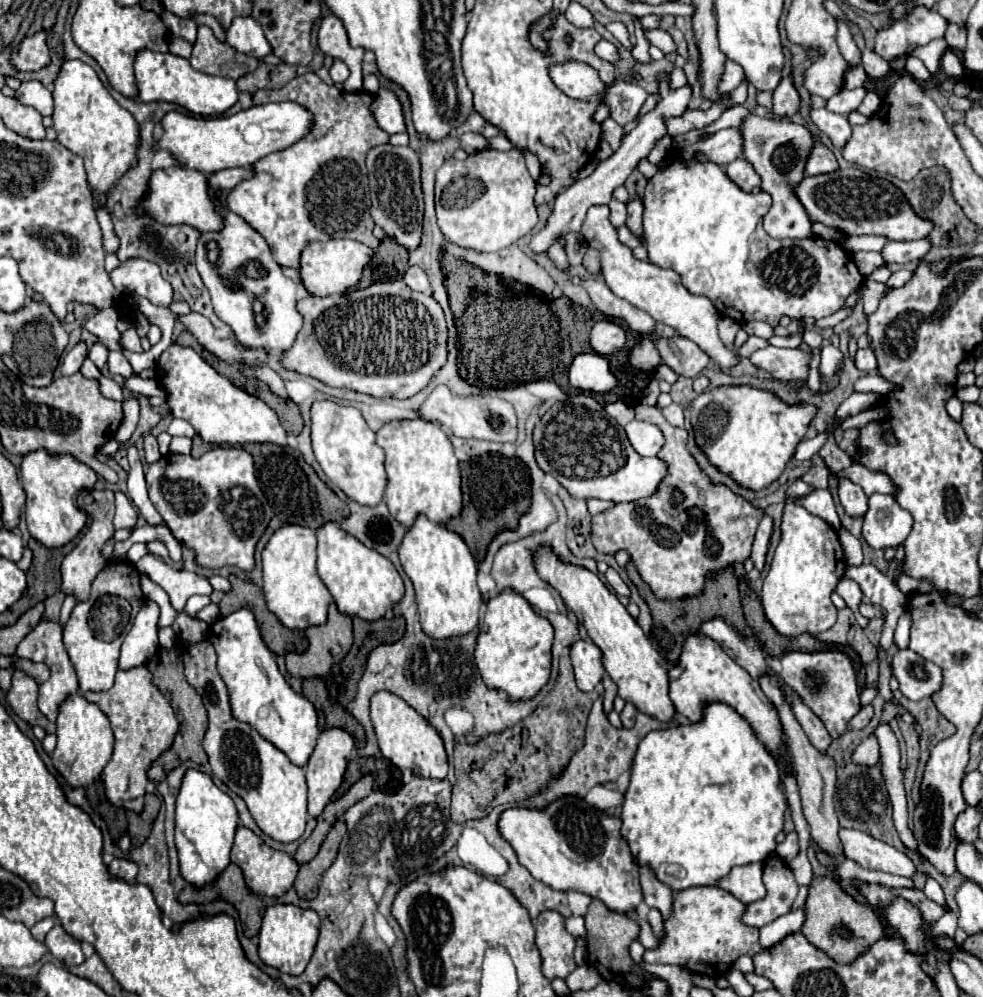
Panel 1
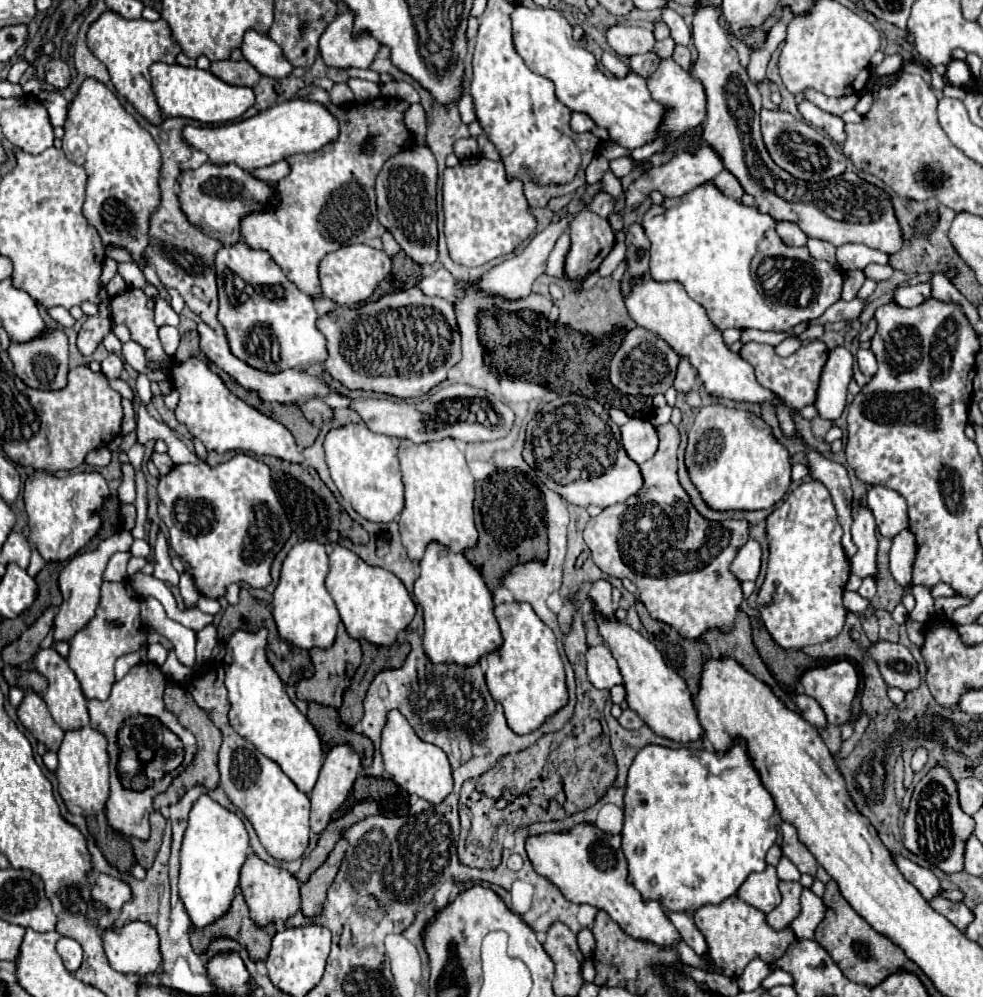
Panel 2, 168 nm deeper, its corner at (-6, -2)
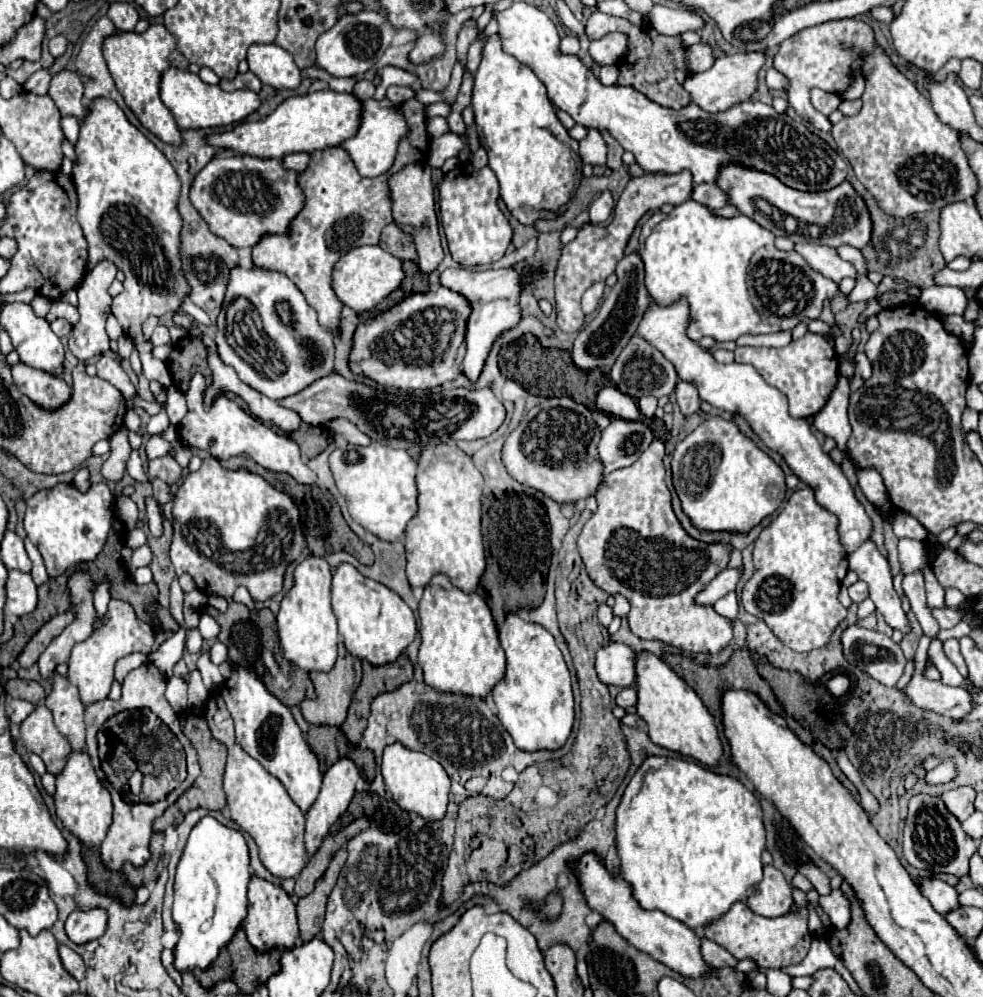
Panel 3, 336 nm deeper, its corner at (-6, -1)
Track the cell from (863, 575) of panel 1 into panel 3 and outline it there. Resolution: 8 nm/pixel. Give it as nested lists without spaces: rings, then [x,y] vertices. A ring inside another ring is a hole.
[[[858,580],[856,584],[852,584],[852,586],[848,588],[848,594],[850,594],[850,600],[852,600],[852,602],[860,604],[864,598],[868,598],[868,586],[866,586],[866,582]]]

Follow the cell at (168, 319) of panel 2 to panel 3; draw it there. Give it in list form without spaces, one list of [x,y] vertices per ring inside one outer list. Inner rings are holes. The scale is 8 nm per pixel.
[[[156,326],[154,334],[152,334],[152,346],[162,346],[162,344],[172,344],[168,328],[166,326]]]

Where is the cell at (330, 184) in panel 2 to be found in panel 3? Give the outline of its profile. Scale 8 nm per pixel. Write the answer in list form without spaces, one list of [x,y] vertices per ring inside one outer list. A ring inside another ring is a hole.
[[[416,98],[402,104],[402,112],[410,122],[410,138],[398,146],[398,156],[390,172],[375,178],[362,178],[342,148],[328,148],[312,154],[312,162],[300,174],[300,188],[306,196],[306,206],[290,224],[288,234],[268,234],[254,246],[254,266],[282,272],[306,296],[306,302],[318,312],[318,322],[332,334],[340,334],[342,302],[332,290],[332,268],[352,248],[364,244],[378,244],[380,232],[392,222],[392,201],[388,179],[408,164],[426,164],[428,160],[428,132],[426,132],[426,106]]]

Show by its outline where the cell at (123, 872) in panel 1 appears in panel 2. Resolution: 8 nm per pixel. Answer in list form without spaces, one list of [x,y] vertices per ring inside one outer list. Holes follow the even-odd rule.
[[[100,873],[96,877],[92,897],[106,903],[106,909],[110,911],[110,915],[118,915],[118,911],[130,899],[130,895],[132,895],[130,885],[124,879],[116,879],[106,873]]]

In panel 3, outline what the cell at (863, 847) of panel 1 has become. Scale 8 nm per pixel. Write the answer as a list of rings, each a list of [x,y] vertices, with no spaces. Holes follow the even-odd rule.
[[[916,878],[916,882],[920,886],[920,892],[928,898],[928,902],[932,904],[932,908],[938,914],[946,916],[948,912],[960,908],[958,892],[954,886],[942,882],[942,880],[928,880],[928,878]]]

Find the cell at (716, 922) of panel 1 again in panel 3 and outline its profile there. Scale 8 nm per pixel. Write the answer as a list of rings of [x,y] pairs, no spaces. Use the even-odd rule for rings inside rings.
[[[798,892],[798,910],[790,912],[782,918],[764,918],[754,914],[744,902],[736,902],[726,916],[722,916],[718,922],[704,928],[704,936],[722,948],[726,948],[730,954],[734,954],[738,960],[752,958],[762,968],[784,968],[790,964],[800,964],[804,956],[810,950],[812,934],[808,930],[808,898],[806,892]]]

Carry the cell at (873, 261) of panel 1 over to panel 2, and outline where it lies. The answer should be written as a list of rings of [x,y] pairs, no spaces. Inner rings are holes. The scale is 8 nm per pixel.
[[[870,263],[866,269],[864,269],[864,275],[868,277],[868,279],[872,279],[872,281],[886,281],[886,279],[890,279],[892,275],[894,275],[894,267],[890,267],[890,265],[878,265],[878,263]]]

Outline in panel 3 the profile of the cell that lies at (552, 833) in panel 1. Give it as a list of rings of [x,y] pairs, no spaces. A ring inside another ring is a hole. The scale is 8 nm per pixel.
[[[584,854],[582,862],[574,862],[574,870],[578,870],[578,880],[582,882],[582,890],[586,890],[586,902],[592,910],[600,912],[608,922],[614,924],[616,932],[626,938],[632,946],[646,952],[654,960],[662,962],[670,970],[678,972],[686,978],[704,978],[708,972],[716,972],[716,968],[708,966],[700,952],[700,938],[686,924],[662,914],[662,910],[644,910],[636,898],[632,896],[630,886],[622,882],[622,878],[612,876],[600,862],[596,854]]]

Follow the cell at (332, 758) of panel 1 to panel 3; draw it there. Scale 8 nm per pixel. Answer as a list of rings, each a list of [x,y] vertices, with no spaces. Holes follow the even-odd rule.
[[[346,758],[330,766],[330,770],[324,774],[320,796],[316,798],[314,806],[306,814],[304,844],[308,858],[316,854],[332,824],[346,812],[354,796],[358,778],[360,778],[358,768],[354,766],[354,762],[346,762]]]

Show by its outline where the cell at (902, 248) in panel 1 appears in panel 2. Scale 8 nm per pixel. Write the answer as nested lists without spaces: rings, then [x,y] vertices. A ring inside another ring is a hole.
[[[842,245],[836,251],[836,261],[840,267],[848,269],[864,269],[868,263],[888,263],[890,255],[866,245]]]

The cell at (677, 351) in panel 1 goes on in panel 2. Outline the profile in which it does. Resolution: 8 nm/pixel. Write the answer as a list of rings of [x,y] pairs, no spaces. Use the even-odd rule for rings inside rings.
[[[682,357],[678,363],[674,387],[676,391],[690,391],[690,389],[696,389],[696,385],[698,385],[698,371],[692,367],[688,357]]]

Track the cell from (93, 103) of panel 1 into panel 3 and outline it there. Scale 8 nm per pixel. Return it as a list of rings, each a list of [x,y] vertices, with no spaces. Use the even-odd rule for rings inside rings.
[[[98,98],[98,102],[92,102],[90,114],[86,116],[86,122],[80,126],[80,138],[76,144],[78,164],[72,172],[72,182],[76,186],[78,194],[78,222],[84,230],[84,238],[88,242],[88,262],[86,262],[86,274],[100,262],[110,260],[116,264],[118,270],[124,272],[124,290],[118,294],[112,302],[112,314],[122,324],[124,332],[130,338],[136,338],[138,352],[144,366],[144,376],[148,380],[158,380],[160,384],[168,386],[168,404],[166,414],[170,418],[170,424],[178,426],[178,422],[186,416],[186,402],[184,394],[174,388],[168,366],[164,366],[162,360],[156,360],[152,356],[150,342],[144,342],[142,336],[142,324],[150,316],[164,316],[168,312],[178,312],[184,298],[190,296],[190,284],[182,274],[182,256],[180,256],[180,230],[182,230],[182,218],[178,212],[178,198],[180,198],[180,180],[172,164],[166,160],[166,156],[138,130],[134,128],[126,114],[118,108],[116,102],[110,102],[108,98]]]

